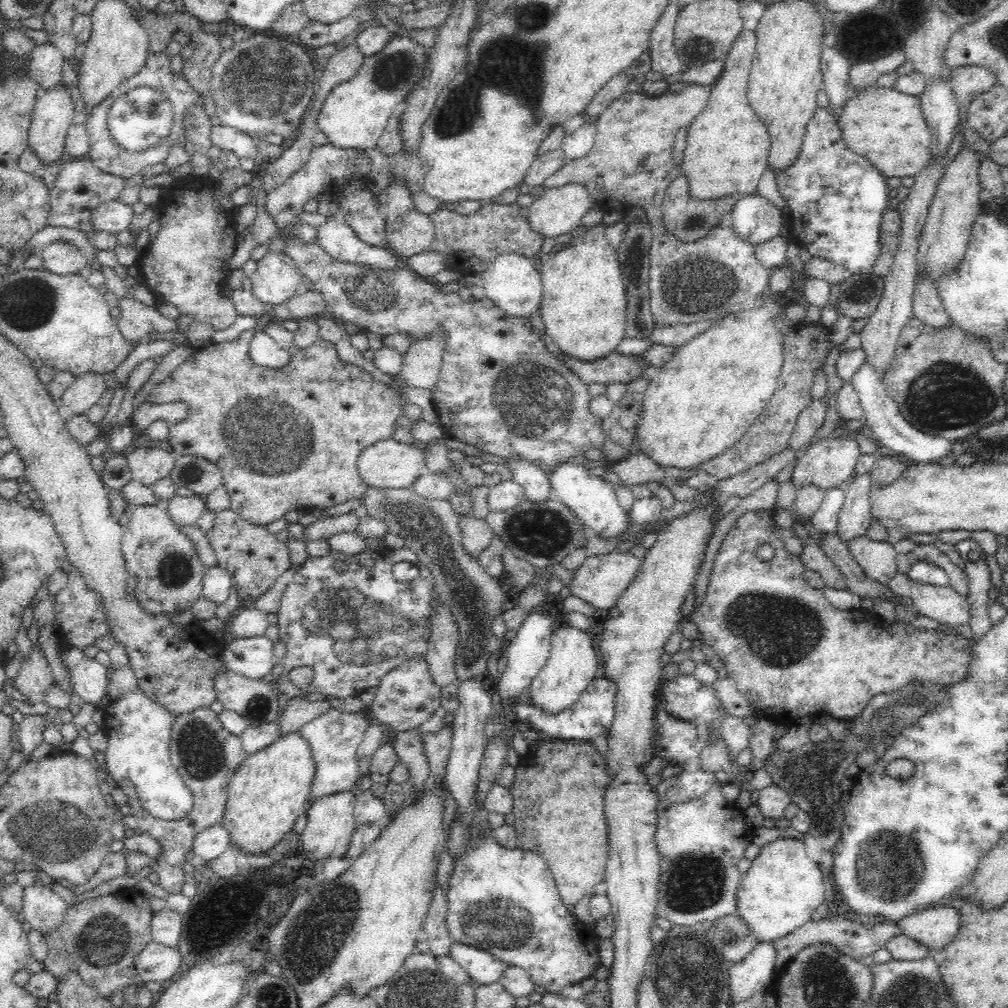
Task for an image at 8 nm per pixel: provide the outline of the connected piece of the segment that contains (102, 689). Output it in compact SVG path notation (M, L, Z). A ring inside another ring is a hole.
M86 657L70 670L74 690L84 702L98 705L107 694L106 670L101 663Z

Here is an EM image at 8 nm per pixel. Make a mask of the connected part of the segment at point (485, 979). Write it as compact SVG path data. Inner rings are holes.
M456 941L450 945L449 955L470 975L476 987L499 982L508 968L508 964L493 954Z

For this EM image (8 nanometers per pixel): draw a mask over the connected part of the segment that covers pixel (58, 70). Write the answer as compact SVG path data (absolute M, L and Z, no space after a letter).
M52 43L38 44L29 52L29 76L39 84L41 91L61 84L64 60L65 56Z

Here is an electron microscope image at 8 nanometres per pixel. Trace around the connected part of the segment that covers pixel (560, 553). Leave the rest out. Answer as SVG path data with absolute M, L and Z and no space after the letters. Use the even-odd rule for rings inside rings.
M556 497L544 500L540 504L525 499L514 508L490 512L485 517L485 522L491 528L490 533L496 534L500 541L504 542L505 550L541 569L554 563L561 563L572 550L585 548L588 542L584 524Z

